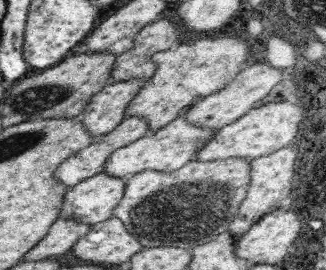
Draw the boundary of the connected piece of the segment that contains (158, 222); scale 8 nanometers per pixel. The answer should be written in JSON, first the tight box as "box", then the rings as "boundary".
{"box":[112,158,250,251],"boundary":[[[226,158],[209,162],[194,159],[170,173],[156,170],[135,173],[124,179],[124,191],[120,201],[112,209],[112,218],[120,218],[124,228],[136,237],[143,249],[174,247],[191,251],[197,245],[212,241],[217,235],[224,233],[228,223],[236,217],[236,209],[242,203],[250,183],[250,163],[246,158]]]}

